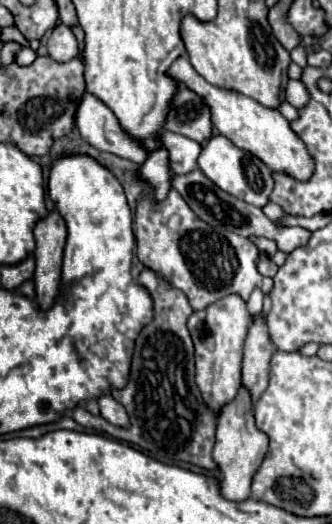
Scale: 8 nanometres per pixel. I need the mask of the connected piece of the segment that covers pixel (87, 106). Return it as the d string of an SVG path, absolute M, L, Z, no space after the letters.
M84 92L82 100L76 108L74 124L80 132L80 136L94 148L118 154L136 164L144 162L146 154L144 154L144 150L140 150L140 144L132 142L132 138L128 138L128 134L124 134L124 130L116 122L116 116L112 114L112 110L108 110L108 106L104 106L92 94Z

